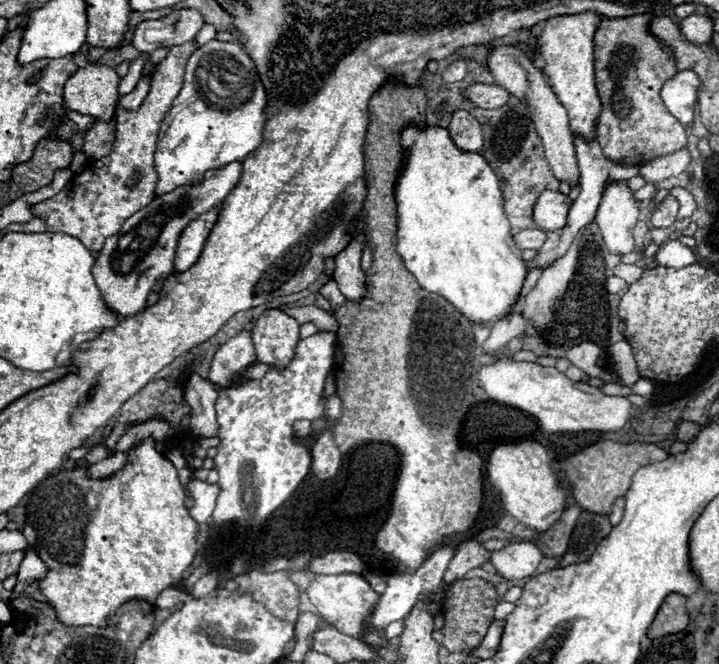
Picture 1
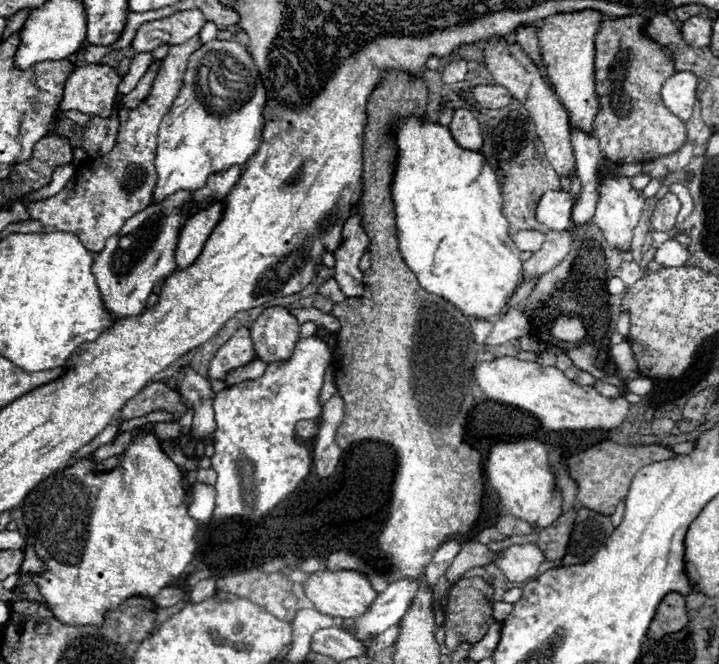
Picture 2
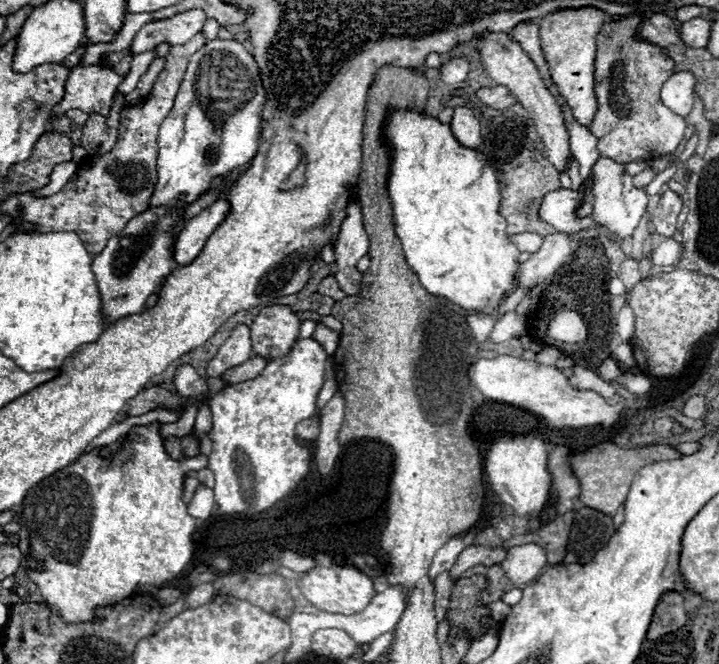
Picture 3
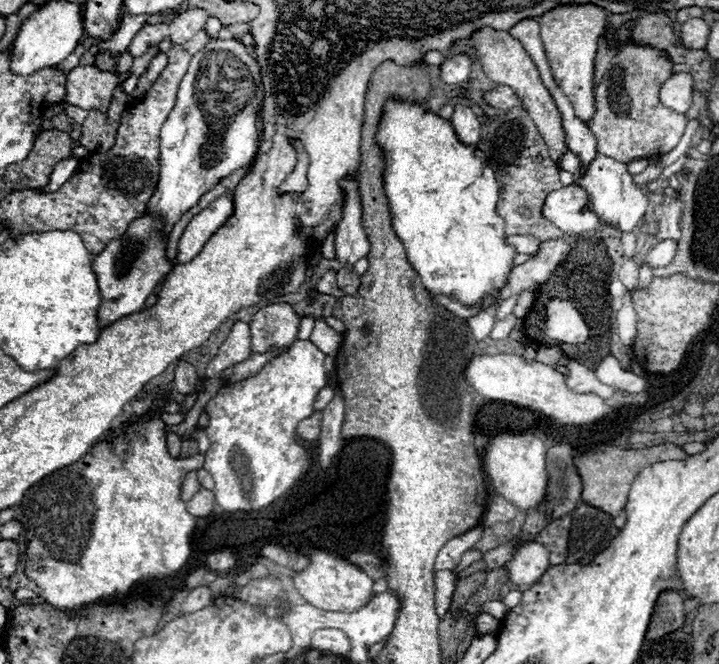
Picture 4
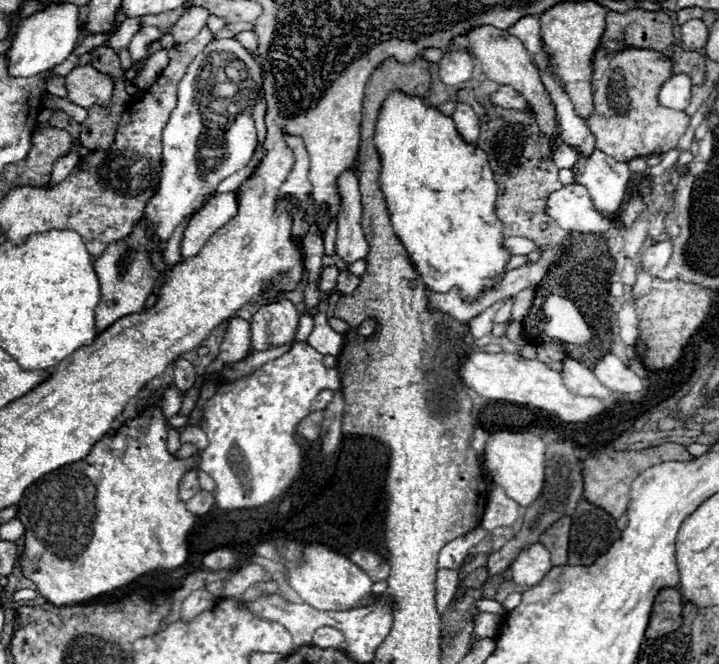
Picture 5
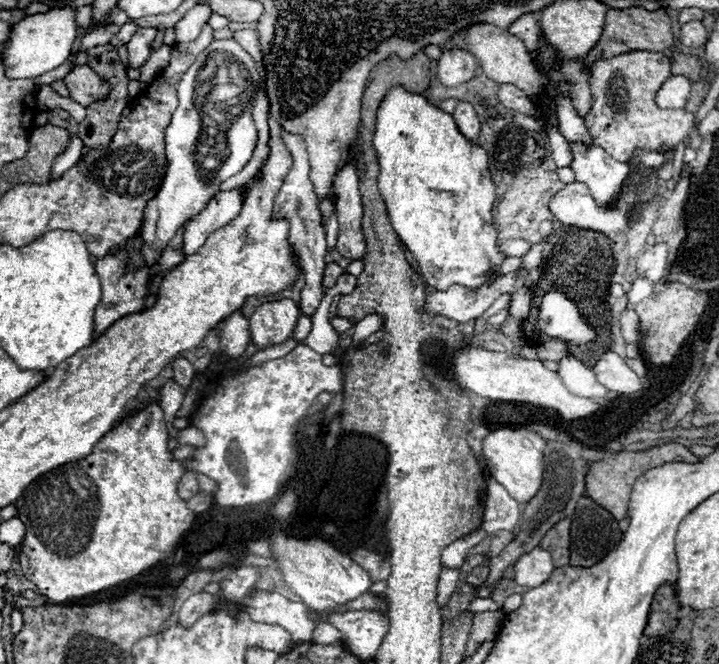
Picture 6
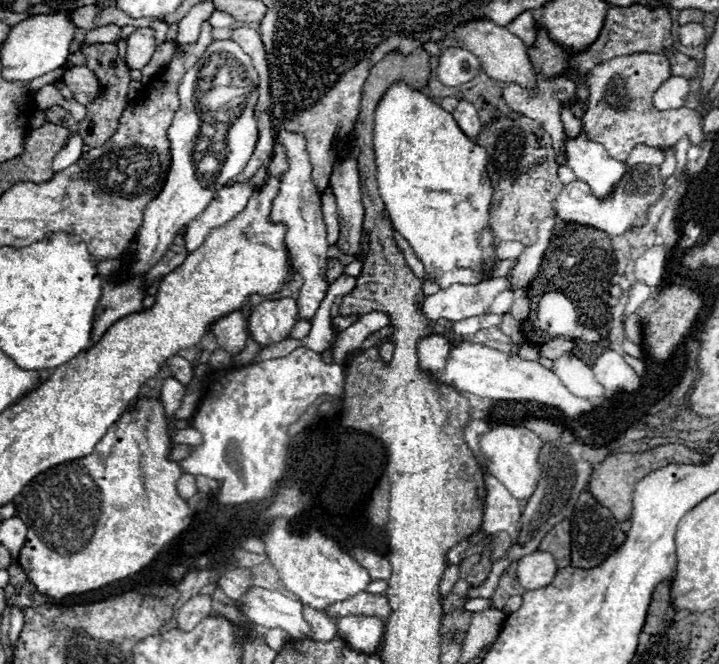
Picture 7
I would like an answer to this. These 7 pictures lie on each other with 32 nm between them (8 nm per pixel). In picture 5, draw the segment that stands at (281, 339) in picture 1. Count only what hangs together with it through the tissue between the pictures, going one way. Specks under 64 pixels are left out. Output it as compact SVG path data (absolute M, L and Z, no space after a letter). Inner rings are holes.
M290 300L260 306L250 320L252 348L262 352L272 346L294 342L298 320L300 314Z

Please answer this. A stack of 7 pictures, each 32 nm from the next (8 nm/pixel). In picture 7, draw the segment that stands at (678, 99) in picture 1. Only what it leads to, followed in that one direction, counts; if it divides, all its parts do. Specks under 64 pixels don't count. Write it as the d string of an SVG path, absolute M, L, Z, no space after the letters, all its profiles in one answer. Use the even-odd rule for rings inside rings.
M670 76L654 94L652 102L656 110L676 110L686 104L690 86L688 80L682 76Z

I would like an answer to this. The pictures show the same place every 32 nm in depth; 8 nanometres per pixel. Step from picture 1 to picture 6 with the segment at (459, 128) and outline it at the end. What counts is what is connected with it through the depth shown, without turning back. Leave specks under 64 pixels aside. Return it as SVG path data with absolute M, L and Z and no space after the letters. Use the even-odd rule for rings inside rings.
M458 102L452 116L456 120L456 126L462 130L462 134L474 142L480 134L480 120L474 106L470 102Z

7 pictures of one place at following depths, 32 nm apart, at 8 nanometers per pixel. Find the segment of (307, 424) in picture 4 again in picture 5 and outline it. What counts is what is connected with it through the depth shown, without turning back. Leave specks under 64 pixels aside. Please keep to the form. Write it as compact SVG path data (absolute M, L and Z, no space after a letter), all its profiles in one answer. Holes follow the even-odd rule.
M322 411L313 412L299 423L297 432L308 440L316 440L320 435L322 420Z

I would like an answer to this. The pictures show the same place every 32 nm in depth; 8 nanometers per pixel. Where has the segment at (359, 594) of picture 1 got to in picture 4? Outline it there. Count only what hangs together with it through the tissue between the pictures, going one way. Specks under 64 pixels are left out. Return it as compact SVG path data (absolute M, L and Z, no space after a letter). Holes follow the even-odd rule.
M310 548L306 558L310 560L310 564L304 570L296 572L292 576L292 582L294 582L294 588L308 604L330 612L354 612L366 606L368 600L374 596L372 580L350 560L334 552L328 552L326 548Z

